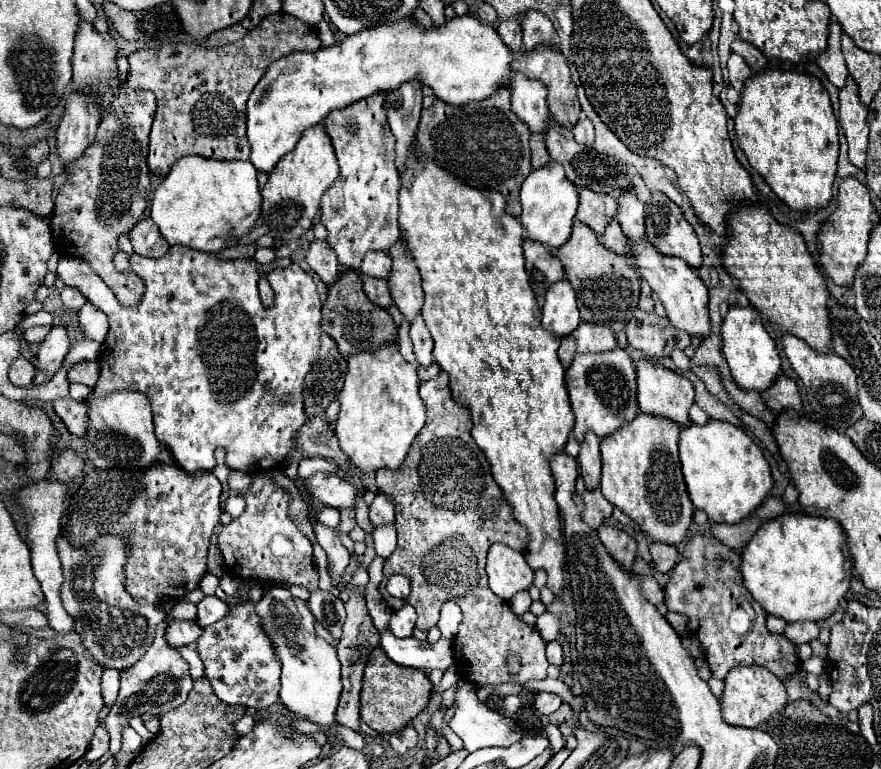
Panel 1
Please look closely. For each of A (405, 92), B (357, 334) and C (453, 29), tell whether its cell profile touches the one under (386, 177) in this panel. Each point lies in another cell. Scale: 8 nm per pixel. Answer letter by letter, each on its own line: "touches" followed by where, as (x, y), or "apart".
A: touches (391, 132)
B: touches (353, 269)
C: touches (352, 103)

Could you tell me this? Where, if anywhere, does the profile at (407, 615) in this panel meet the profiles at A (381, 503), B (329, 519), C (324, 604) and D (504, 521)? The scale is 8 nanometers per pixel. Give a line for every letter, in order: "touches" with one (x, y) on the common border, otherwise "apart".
A: apart
B: apart
C: apart
D: touches (412, 607)

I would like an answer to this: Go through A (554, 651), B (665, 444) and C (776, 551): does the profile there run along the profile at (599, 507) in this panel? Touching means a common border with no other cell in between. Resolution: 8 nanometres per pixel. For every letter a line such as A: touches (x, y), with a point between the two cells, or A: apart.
A: apart
B: touches (606, 498)
C: apart

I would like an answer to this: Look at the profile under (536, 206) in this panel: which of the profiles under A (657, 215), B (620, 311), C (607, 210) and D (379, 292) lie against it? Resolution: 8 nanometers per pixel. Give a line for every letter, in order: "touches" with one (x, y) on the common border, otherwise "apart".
A: apart
B: touches (568, 238)
C: touches (578, 202)
D: apart

